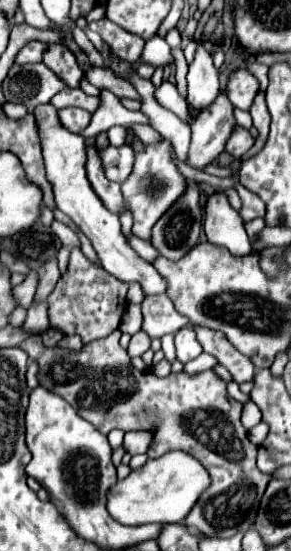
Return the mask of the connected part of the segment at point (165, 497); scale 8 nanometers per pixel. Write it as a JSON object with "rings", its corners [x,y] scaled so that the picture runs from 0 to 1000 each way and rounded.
{"rings":[[[584,819],[543,833],[509,833],[481,851],[454,851],[433,869],[385,880],[364,920],[426,953],[625,949],[715,880],[722,866],[687,837],[632,819]]]}

